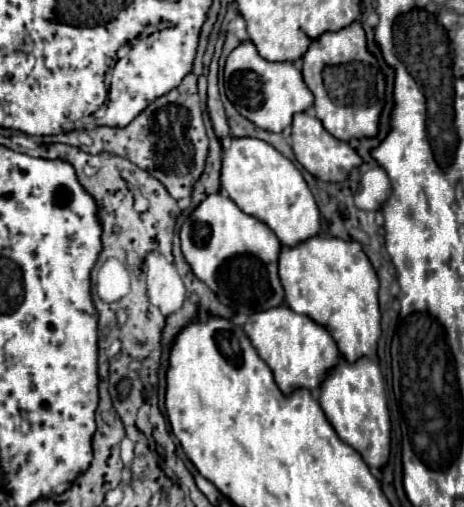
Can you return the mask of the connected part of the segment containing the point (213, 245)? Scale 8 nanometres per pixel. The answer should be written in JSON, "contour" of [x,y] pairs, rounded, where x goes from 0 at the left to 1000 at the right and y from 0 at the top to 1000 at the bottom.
{"contour":[[[476,379],[450,383],[399,430],[386,454],[390,493],[416,540],[442,556],[468,588],[502,615],[545,619],[593,607],[610,596],[610,564],[597,544],[606,477],[558,430],[528,422]]]}

